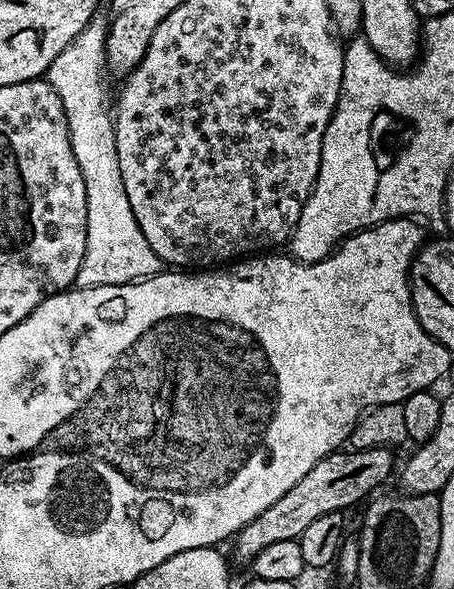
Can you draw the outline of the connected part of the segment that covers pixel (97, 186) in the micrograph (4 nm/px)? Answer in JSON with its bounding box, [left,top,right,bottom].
[47,16,163,288]

